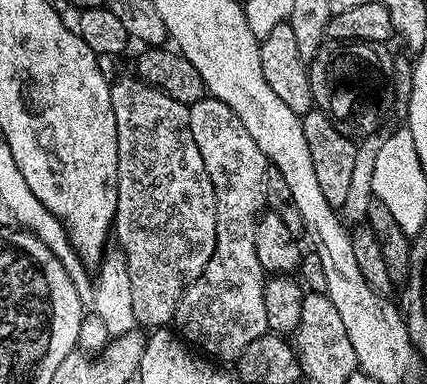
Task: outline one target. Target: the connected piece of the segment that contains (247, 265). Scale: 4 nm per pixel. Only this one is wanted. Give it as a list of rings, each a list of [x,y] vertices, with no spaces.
[[[207,95],[189,106],[189,110],[192,139],[196,139],[196,147],[200,147],[200,159],[204,159],[208,179],[212,179],[214,193],[218,196],[216,247],[202,274],[184,291],[173,324],[177,332],[207,358],[234,363],[252,339],[260,339],[268,331],[267,278],[256,253],[258,218],[266,205],[268,162],[260,147],[256,147],[256,139],[248,135],[244,123],[240,123],[223,101]]]

